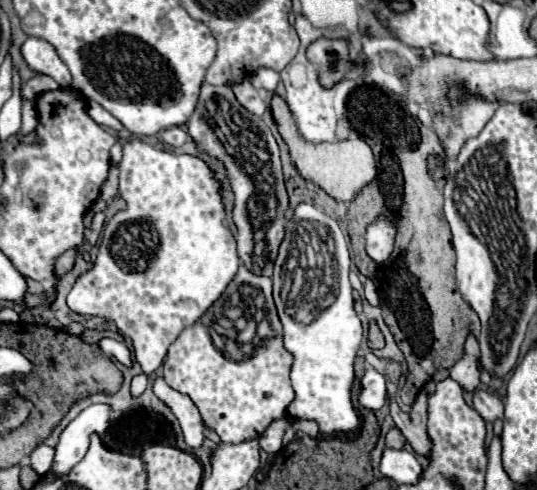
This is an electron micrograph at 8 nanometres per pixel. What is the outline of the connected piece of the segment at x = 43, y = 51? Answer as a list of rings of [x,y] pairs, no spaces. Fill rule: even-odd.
[[[27,38],[21,46],[21,56],[35,74],[51,76],[63,88],[71,86],[71,74],[67,66],[61,62],[61,58],[55,54],[51,44],[39,38]]]

